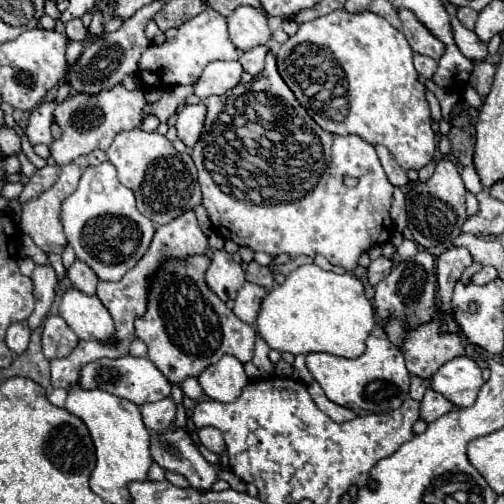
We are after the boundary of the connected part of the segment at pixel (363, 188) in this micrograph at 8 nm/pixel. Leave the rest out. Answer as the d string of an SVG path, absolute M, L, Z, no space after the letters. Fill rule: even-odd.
M269 53L267 59L265 59L265 69L263 73L255 75L251 83L239 83L235 85L233 89L229 89L223 97L209 97L205 101L207 105L207 119L205 119L205 129L199 137L199 141L195 143L193 151L191 151L191 157L197 165L197 171L199 171L199 185L201 185L201 191L203 191L203 207L209 215L209 221L213 223L213 227L217 229L217 233L221 233L223 237L235 241L237 245L241 247L249 247L253 251L265 251L269 255L279 255L279 253L287 253L291 257L297 257L297 255L309 255L309 257L315 257L315 255L323 255L329 259L331 265L341 265L345 267L347 271L353 271L357 267L357 259L363 251L367 251L369 247L373 245L383 245L385 241L391 239L391 233L393 233L393 221L389 217L389 207L391 207L391 193L393 193L393 185L387 181L387 177L383 175L383 167L379 163L379 157L377 157L377 151L373 145L365 143L361 137L357 135L335 135L333 139L333 161L331 161L331 133L329 131L323 131L311 117L309 113L299 105L299 101L295 99L293 91L285 85L285 81L281 79L279 71L277 71L277 61L275 61L275 55ZM275 171L281 171L283 181L279 181L279 191L277 191L277 201L275 201ZM343 175L349 175L349 177L357 177L357 185L353 189L345 187L343 185ZM307 195L311 195L311 203L307 205L307 201L299 201L299 199L307 199Z

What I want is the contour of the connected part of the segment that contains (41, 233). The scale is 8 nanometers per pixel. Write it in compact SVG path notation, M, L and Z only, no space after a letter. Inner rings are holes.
M69 163L69 165L63 165L63 171L59 175L59 179L55 181L55 185L51 189L47 189L45 193L41 193L39 197L35 199L29 199L25 205L23 205L23 213L21 213L21 229L23 233L27 233L35 245L39 249L43 249L45 253L53 251L53 253L61 253L63 247L67 245L67 239L65 239L65 233L63 233L63 223L61 223L61 203L63 199L67 199L77 183L79 183L79 177L81 177L81 169L75 165L75 163Z

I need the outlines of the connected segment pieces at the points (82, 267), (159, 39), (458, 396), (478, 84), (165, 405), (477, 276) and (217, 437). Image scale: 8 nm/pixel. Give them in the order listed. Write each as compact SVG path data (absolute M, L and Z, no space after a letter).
M75 261L69 269L67 269L67 277L71 281L71 285L87 295L95 295L95 287L97 287L97 275L91 271L91 267L87 267L87 263L83 261Z
M151 21L149 25L147 25L147 29L145 29L145 35L147 35L147 39L151 41L151 43L155 43L155 45L159 45L159 43L163 43L165 41L165 35L163 35L163 31Z
M465 355L447 361L431 379L431 389L439 391L457 409L471 407L481 385L481 369Z
M480 61L475 64L473 73L469 77L469 87L473 87L481 97L487 97L491 83L493 83L493 69L495 65L491 65L486 61Z
M161 399L155 403L143 403L141 405L141 415L143 415L143 423L147 429L155 429L155 431L163 431L169 429L175 421L175 403L173 399Z
M491 266L483 267L471 277L471 281L477 285L486 285L498 277L498 272Z
M203 427L197 431L199 435L199 441L213 453L223 453L225 451L225 441L223 441L223 435L217 427Z

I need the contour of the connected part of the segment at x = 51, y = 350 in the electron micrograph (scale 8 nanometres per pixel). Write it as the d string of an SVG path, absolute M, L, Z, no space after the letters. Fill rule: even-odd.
M61 315L47 317L43 323L43 355L51 359L61 359L67 357L75 345L77 345L77 335L73 329L65 323Z

